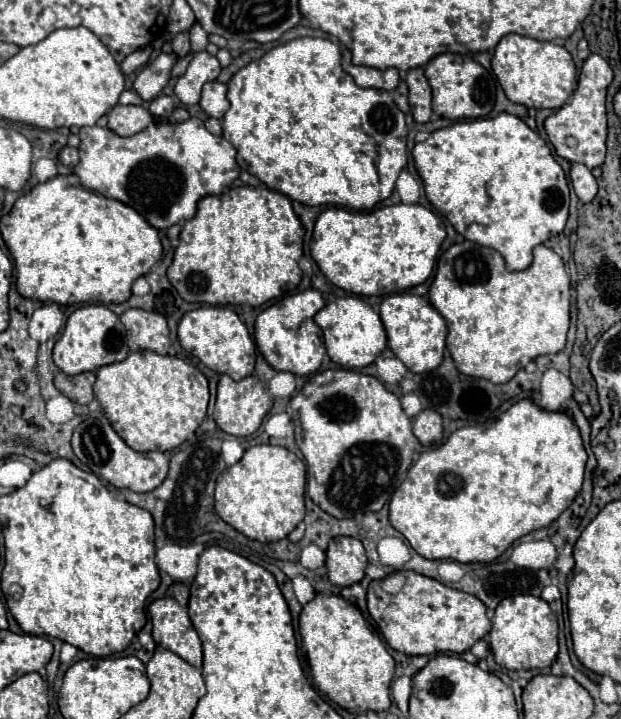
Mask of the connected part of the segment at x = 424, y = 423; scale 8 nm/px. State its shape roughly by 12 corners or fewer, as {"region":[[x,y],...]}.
{"region":[[423,410],[413,418],[413,434],[423,446],[443,440],[441,416]]}

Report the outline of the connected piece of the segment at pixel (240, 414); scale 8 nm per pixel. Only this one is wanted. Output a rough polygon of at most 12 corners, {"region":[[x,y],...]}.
{"region":[[223,374],[213,418],[231,436],[249,436],[273,406],[255,376]]}

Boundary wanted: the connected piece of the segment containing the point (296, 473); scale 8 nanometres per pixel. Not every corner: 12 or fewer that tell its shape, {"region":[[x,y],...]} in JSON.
{"region":[[251,446],[215,486],[215,512],[277,542],[305,516],[305,464]]}

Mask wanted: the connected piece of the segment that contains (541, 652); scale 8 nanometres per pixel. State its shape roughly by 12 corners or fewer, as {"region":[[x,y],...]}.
{"region":[[505,598],[489,646],[507,670],[547,668],[557,618],[543,598]]}

